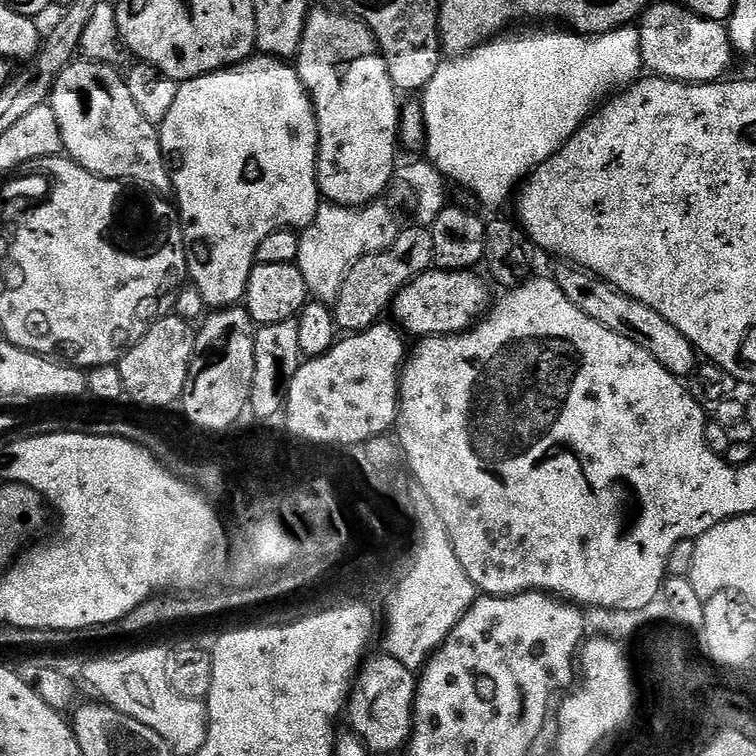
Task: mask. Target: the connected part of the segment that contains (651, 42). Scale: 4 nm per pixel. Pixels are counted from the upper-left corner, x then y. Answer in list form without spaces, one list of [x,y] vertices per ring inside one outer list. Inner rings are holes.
[[[676,3],[677,5],[655,4],[645,8],[638,20],[640,58],[643,67],[649,73],[663,76],[665,80],[679,80],[682,84],[710,84],[729,75],[727,72],[728,67],[732,64],[734,49],[732,40],[728,37],[727,27],[721,21],[708,20],[705,16],[700,16],[679,3]]]

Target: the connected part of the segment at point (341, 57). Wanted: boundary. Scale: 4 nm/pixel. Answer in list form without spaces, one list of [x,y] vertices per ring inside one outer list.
[[[332,6],[313,7],[304,23],[302,42],[294,57],[294,67],[316,111],[320,139],[316,155],[316,181],[321,197],[329,204],[341,204],[347,208],[363,208],[366,204],[379,201],[396,168],[402,104],[396,101],[398,89],[390,78],[384,53],[374,34],[357,16]]]

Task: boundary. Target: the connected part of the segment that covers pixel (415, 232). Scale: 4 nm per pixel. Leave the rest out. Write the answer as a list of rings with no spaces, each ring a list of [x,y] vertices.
[[[424,226],[415,227],[405,227],[389,248],[362,258],[348,271],[334,305],[337,329],[348,334],[366,331],[383,317],[380,316],[383,312],[385,315],[391,309],[398,290],[433,267],[434,238],[431,231]]]

